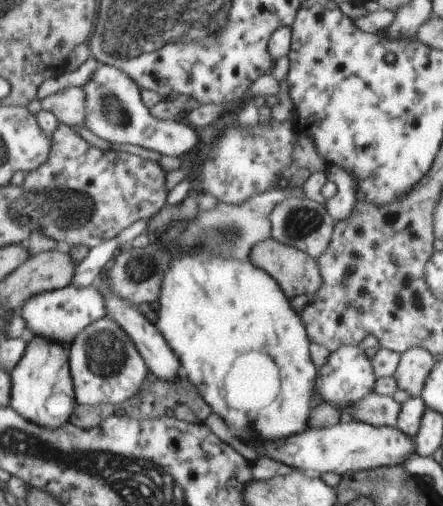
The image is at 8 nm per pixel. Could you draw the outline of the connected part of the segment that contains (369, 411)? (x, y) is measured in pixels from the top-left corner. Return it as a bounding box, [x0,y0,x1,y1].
[346,393,400,427]

